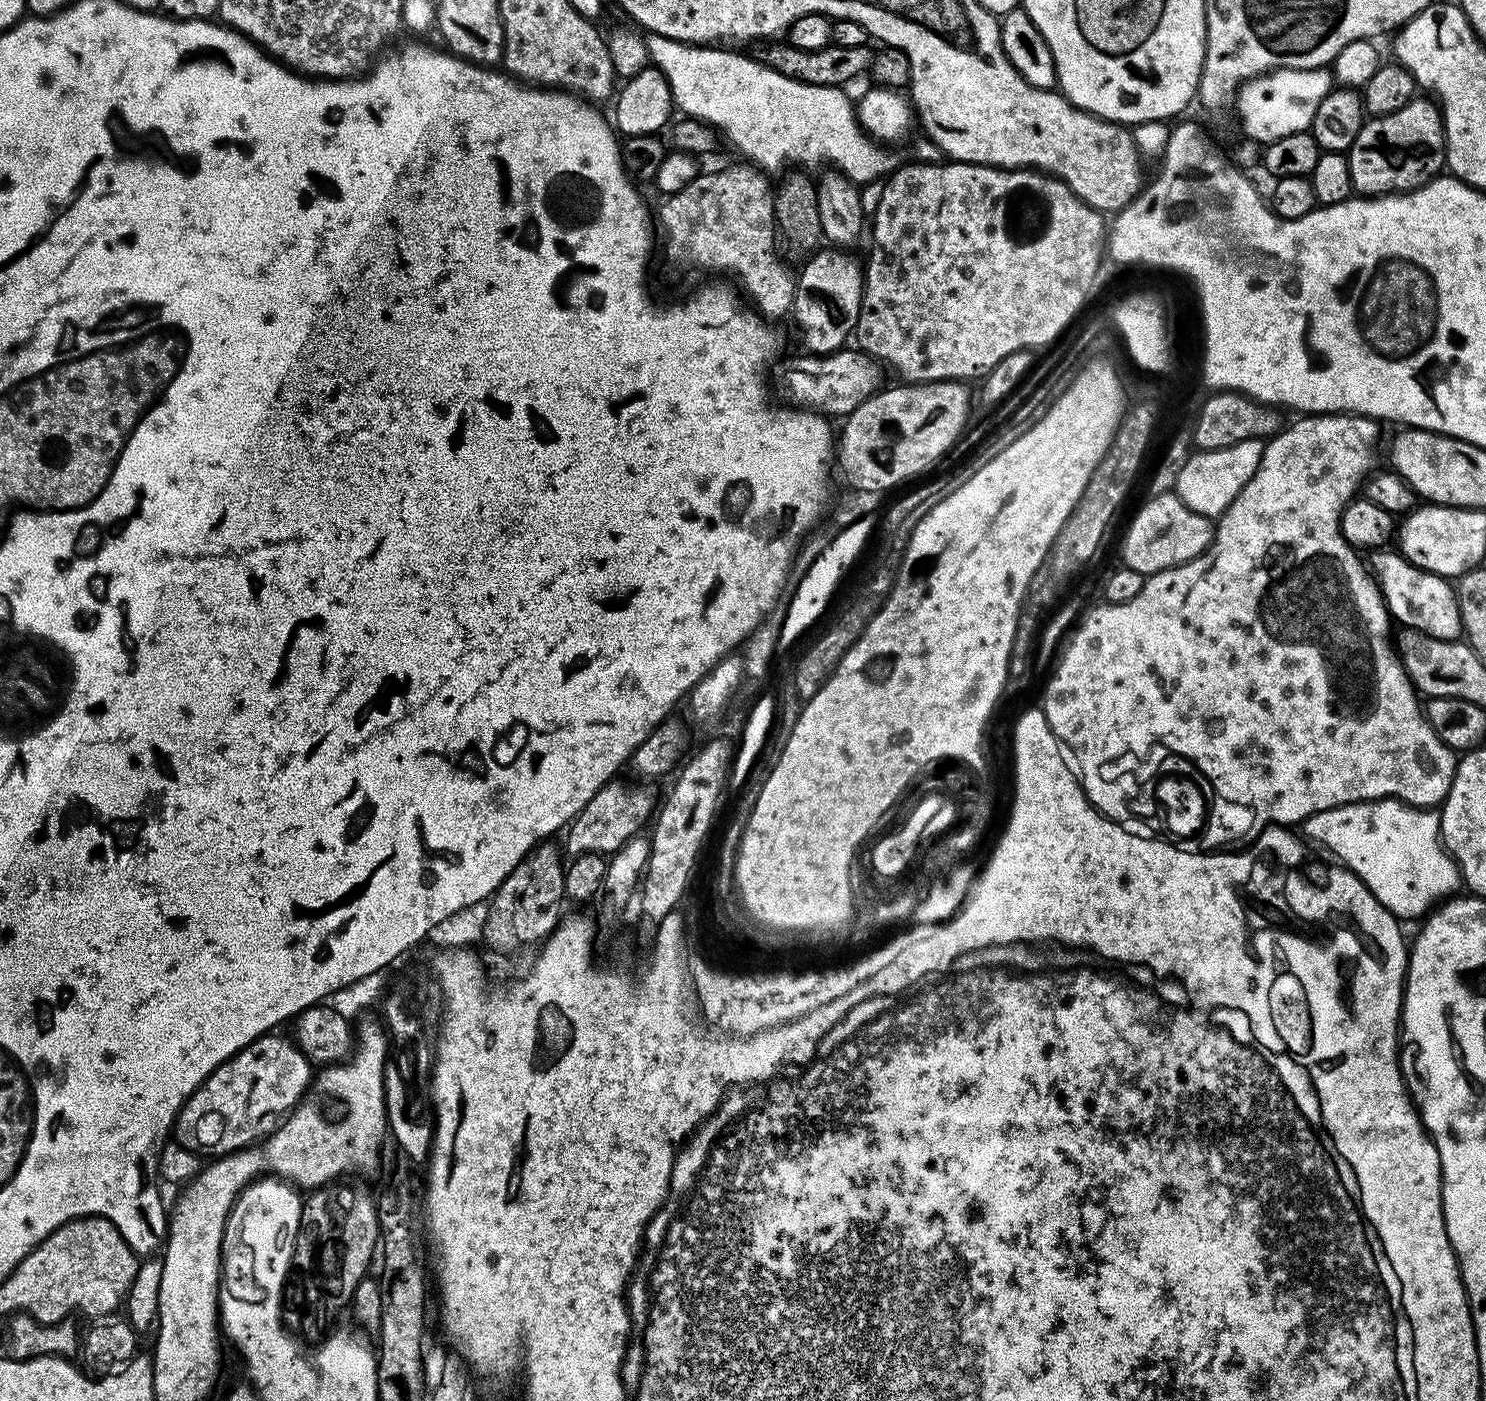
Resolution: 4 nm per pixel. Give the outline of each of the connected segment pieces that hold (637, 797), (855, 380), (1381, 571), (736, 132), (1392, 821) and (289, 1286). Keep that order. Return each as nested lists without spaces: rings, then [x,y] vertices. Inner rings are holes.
[[[613,778],[607,784],[603,784],[601,788],[594,794],[594,798],[590,798],[590,802],[586,802],[586,806],[567,825],[568,832],[568,850],[566,852],[569,857],[580,856],[583,852],[599,852],[601,854],[611,854],[616,852],[627,840],[633,840],[634,837],[641,835],[645,831],[644,823],[653,819],[654,813],[658,808],[658,798],[648,788],[631,788],[626,781],[621,778]]]
[[[845,346],[828,356],[799,354],[800,356],[794,357],[789,364],[777,363],[774,368],[775,383],[777,380],[784,387],[784,392],[792,399],[789,401],[793,405],[821,414],[831,413],[831,408],[851,410],[862,406],[862,402],[873,399],[881,391],[885,383],[885,369],[875,356],[868,356],[865,352],[851,347]]]
[[[1376,550],[1371,553],[1370,568],[1384,595],[1388,615],[1397,625],[1412,628],[1439,640],[1460,640],[1464,627],[1458,610],[1455,587],[1445,577],[1415,568],[1399,551]]]
[[[649,35],[647,42],[649,61],[666,78],[675,107],[679,111],[681,108],[685,117],[714,125],[721,137],[727,143],[729,140],[744,155],[741,157],[745,161],[755,164],[765,173],[773,174],[784,167],[787,169],[788,163],[808,170],[813,170],[819,164],[833,164],[830,165],[833,169],[839,170],[855,185],[863,186],[875,176],[887,177],[897,167],[895,154],[887,152],[884,149],[887,147],[881,146],[861,128],[857,109],[853,101],[852,104],[848,101],[844,93],[847,91],[843,87],[804,84],[786,74],[778,74],[759,59],[751,60],[748,56],[727,52],[724,46],[683,44],[681,40],[654,35]]]
[[[1387,799],[1387,800],[1366,800],[1363,804],[1344,804],[1341,808],[1331,808],[1325,812],[1319,812],[1313,816],[1308,817],[1303,821],[1302,829],[1304,828],[1303,835],[1310,836],[1312,839],[1317,840],[1318,843],[1329,848],[1337,856],[1339,863],[1343,867],[1350,869],[1354,875],[1360,879],[1364,885],[1370,890],[1370,894],[1374,894],[1374,898],[1378,898],[1378,902],[1382,902],[1382,906],[1386,910],[1390,910],[1393,916],[1399,918],[1401,921],[1407,922],[1417,916],[1423,917],[1425,914],[1433,911],[1437,907],[1438,902],[1443,901],[1445,898],[1451,897],[1457,891],[1456,887],[1461,887],[1462,877],[1459,868],[1456,866],[1455,860],[1448,855],[1444,841],[1440,838],[1440,813],[1436,810],[1429,810],[1426,808],[1413,808],[1411,804],[1404,804],[1400,800]]]
[[[333,1182],[309,1191],[300,1210],[298,1238],[290,1269],[292,1277],[285,1283],[282,1293],[282,1315],[285,1328],[305,1341],[306,1339],[312,1340],[311,1342],[323,1340],[337,1323],[335,1320],[339,1318],[340,1311],[343,1308],[345,1311],[351,1305],[358,1284],[368,1275],[374,1248],[380,1243],[380,1215],[377,1212],[377,1198],[372,1197],[371,1190],[364,1184],[344,1183],[348,1182]]]

